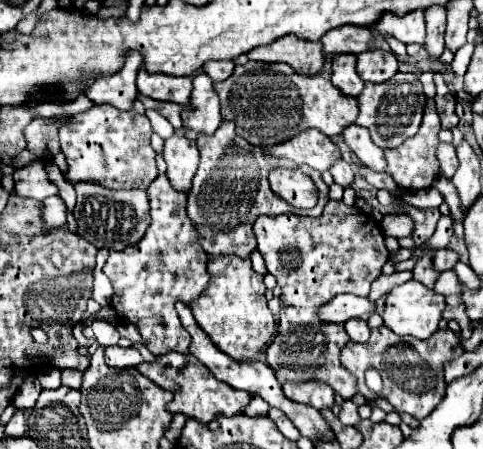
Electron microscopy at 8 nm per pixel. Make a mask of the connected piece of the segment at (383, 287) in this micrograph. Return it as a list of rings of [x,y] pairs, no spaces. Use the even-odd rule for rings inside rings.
[[[407,270],[407,272],[403,272],[403,274],[381,274],[381,276],[373,282],[373,286],[371,286],[371,294],[369,294],[367,298],[371,298],[373,302],[379,300],[381,296],[389,294],[391,288],[395,288],[395,286],[405,284],[407,280],[411,280],[411,274],[413,274],[411,270]]]

